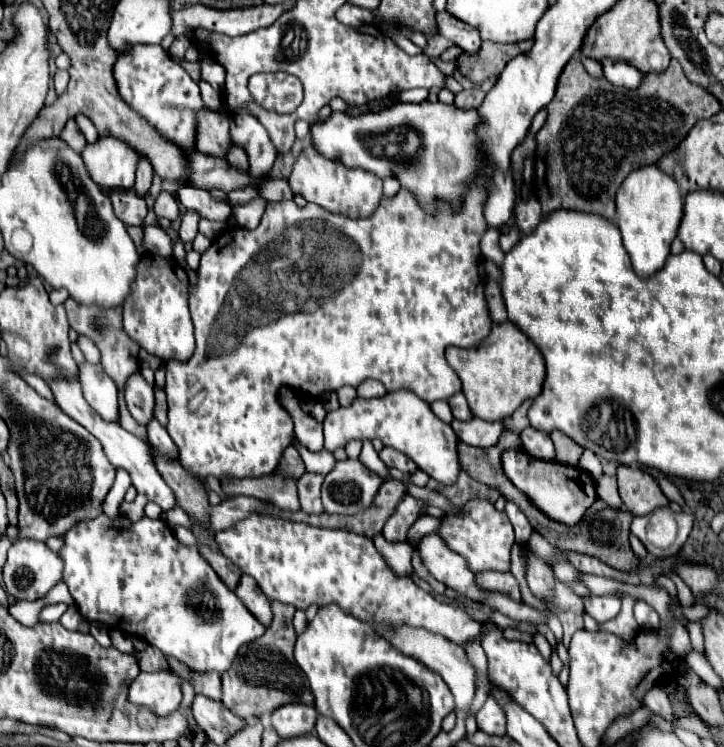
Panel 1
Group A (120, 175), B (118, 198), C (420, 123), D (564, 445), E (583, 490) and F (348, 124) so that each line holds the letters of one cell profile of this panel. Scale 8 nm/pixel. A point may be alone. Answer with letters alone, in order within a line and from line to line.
A
B
C F
D
E

